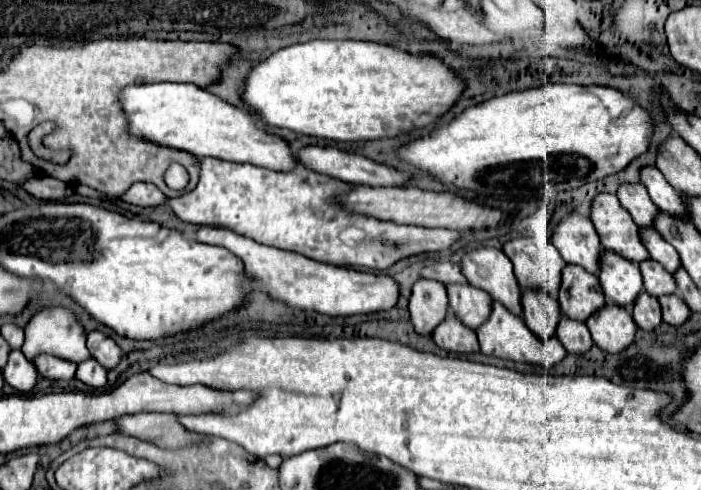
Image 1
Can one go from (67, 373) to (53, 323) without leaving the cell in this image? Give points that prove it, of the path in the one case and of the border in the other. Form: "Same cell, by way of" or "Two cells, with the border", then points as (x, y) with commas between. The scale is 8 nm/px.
Two cells, with the border (33, 361), (38, 355), (48, 354), (54, 355), (54, 357), (60, 357), (60, 359), (67, 359), (69, 362), (77, 364)

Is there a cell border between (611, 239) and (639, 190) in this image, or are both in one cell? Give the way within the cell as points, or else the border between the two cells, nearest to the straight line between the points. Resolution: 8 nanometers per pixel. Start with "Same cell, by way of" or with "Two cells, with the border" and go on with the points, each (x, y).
Two cells, with the border (617, 194), (618, 199), (622, 204), (622, 207), (628, 210), (628, 213), (632, 216), (632, 219), (638, 224), (638, 227), (641, 228)

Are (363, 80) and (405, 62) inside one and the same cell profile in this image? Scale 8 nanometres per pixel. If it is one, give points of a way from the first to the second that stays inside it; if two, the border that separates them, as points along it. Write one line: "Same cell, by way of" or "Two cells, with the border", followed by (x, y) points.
Same cell, by way of (386, 83), (397, 81)

